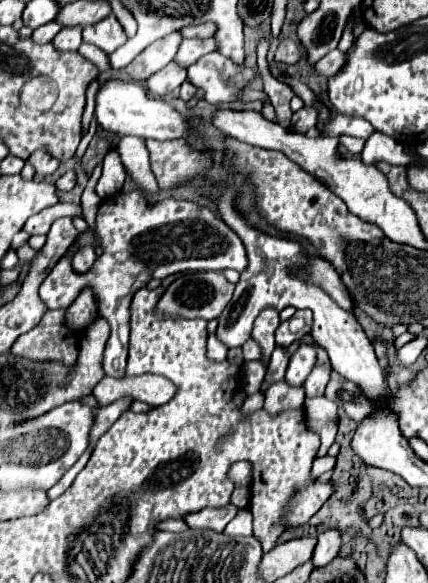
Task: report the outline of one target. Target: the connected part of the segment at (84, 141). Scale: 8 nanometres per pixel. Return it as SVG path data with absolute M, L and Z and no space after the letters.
M94 117L92 119L92 121L90 122L90 126L89 126L87 133L83 135L83 137L80 141L80 144L76 150L75 158L77 160L80 160L82 158L82 156L84 155L90 141L92 140L92 137L96 133L96 129L97 129L97 120Z

